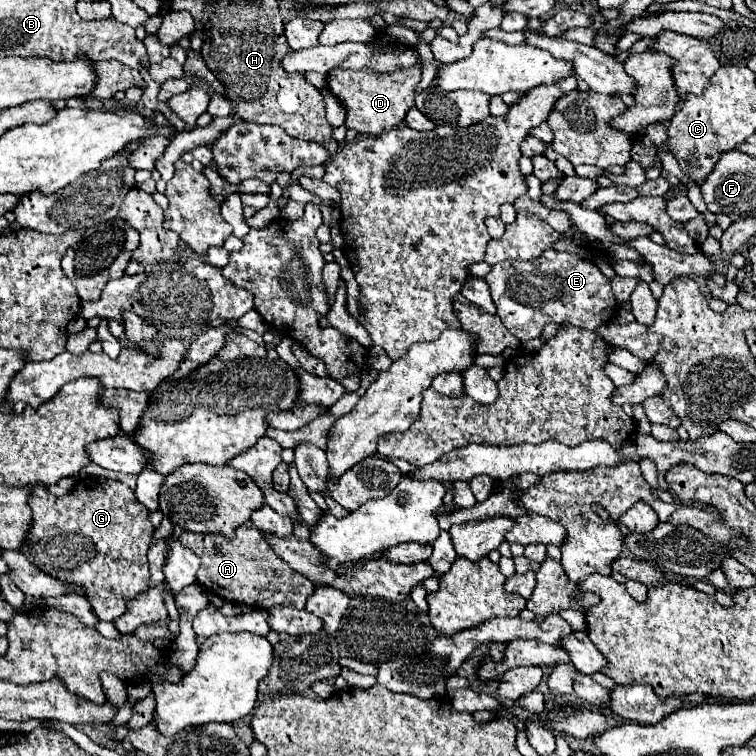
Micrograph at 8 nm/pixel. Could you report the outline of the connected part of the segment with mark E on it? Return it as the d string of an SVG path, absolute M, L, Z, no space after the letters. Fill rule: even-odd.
M546 250L540 258L522 262L506 260L486 274L492 300L498 308L498 316L512 336L520 342L528 342L540 336L548 322L570 322L578 328L596 330L608 322L616 312L616 298L610 288L610 280L590 260L590 256L576 256L558 250Z

